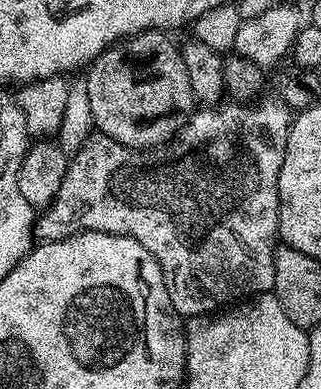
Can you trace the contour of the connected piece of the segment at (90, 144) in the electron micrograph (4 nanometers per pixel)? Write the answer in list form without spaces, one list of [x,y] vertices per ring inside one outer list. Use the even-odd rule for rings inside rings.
[[[262,96],[253,104],[243,104],[233,100],[226,100],[221,104],[210,104],[205,108],[195,109],[186,120],[182,131],[163,150],[125,146],[103,134],[89,137],[67,165],[64,184],[60,184],[60,192],[56,192],[52,204],[37,215],[34,232],[42,242],[55,242],[73,234],[81,234],[84,230],[104,232],[105,234],[127,234],[129,238],[134,238],[140,244],[144,244],[144,248],[148,248],[148,252],[152,252],[152,256],[160,264],[162,275],[166,277],[166,286],[170,290],[170,299],[177,314],[193,316],[208,314],[219,308],[241,303],[251,296],[268,294],[273,291],[274,277],[276,276],[274,252],[280,242],[278,181],[280,180],[280,164],[284,164],[284,152],[290,135],[292,111],[282,102],[281,97]]]

